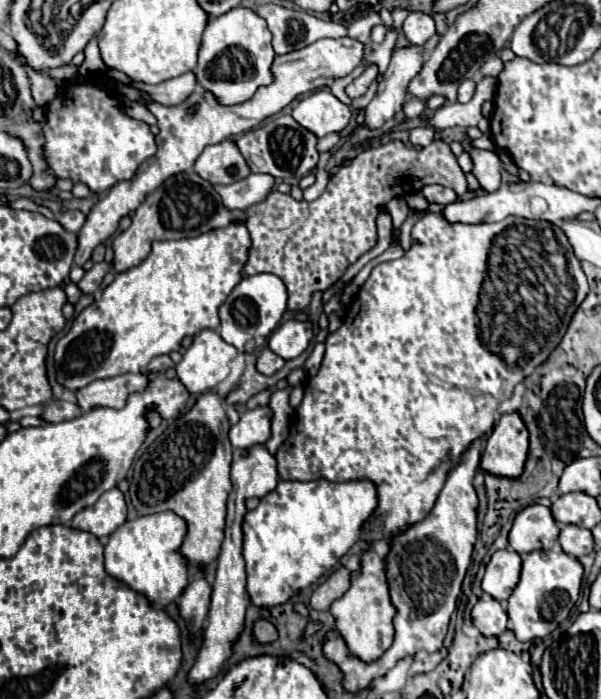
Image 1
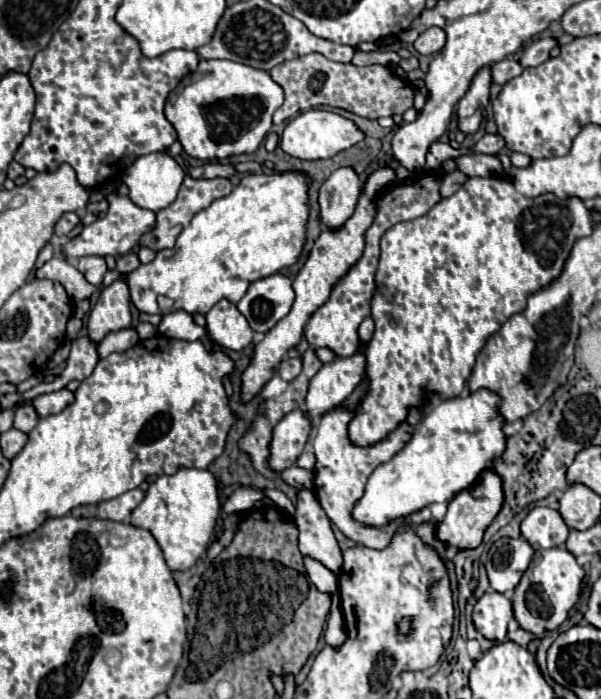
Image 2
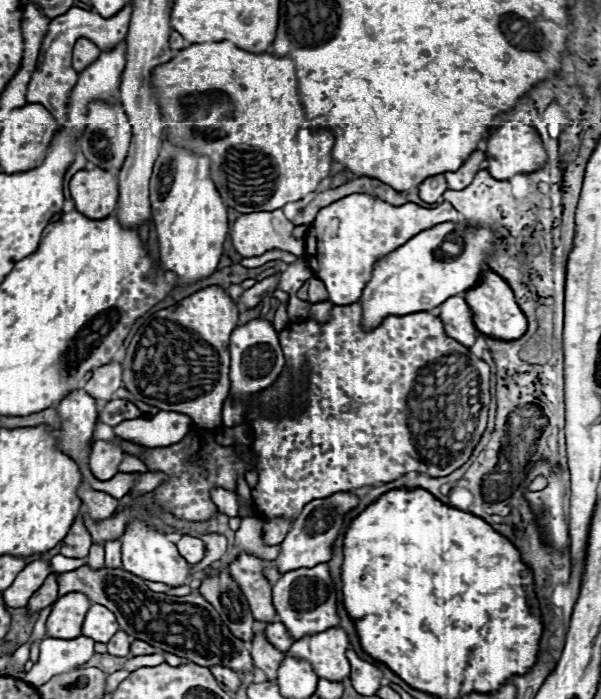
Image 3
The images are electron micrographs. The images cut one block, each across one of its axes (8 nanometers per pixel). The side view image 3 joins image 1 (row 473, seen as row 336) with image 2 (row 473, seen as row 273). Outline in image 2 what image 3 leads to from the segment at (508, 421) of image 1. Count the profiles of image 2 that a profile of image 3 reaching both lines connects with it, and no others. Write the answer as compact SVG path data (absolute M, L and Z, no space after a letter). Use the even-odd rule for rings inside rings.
M484 470L480 474L478 482L474 482L474 486L462 490L462 494L456 494L454 500L448 504L448 512L446 512L444 520L436 528L438 540L444 542L446 546L454 546L458 550L478 548L482 544L484 530L490 526L494 516L500 512L502 500L504 500L504 494L502 494L500 476L494 474L492 470Z

